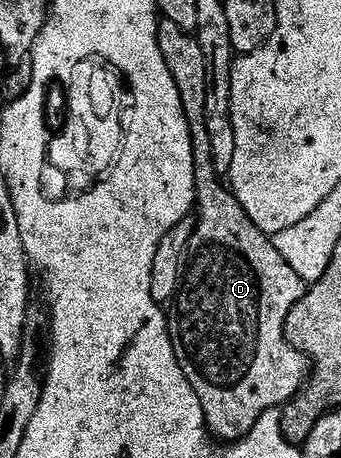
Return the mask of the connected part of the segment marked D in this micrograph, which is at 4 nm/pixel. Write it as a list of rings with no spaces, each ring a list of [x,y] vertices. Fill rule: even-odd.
[[[162,18],[157,25],[157,36],[159,49],[163,49],[163,57],[167,61],[167,69],[171,69],[175,77],[175,85],[179,85],[179,97],[187,113],[193,138],[197,186],[188,271],[175,300],[177,316],[171,319],[173,348],[187,381],[191,381],[191,389],[195,389],[199,397],[210,436],[221,441],[241,441],[257,424],[259,417],[263,417],[263,413],[284,407],[296,399],[298,391],[306,386],[311,363],[285,340],[285,322],[294,305],[305,296],[307,284],[299,277],[299,273],[295,273],[295,269],[291,269],[291,265],[287,265],[287,261],[283,261],[283,257],[279,257],[279,249],[275,249],[272,238],[264,235],[255,221],[247,217],[243,205],[239,205],[232,190],[213,167],[211,137],[207,133],[205,120],[209,88],[207,61],[203,57],[203,49],[199,49],[196,34],[179,29],[175,21]]]

